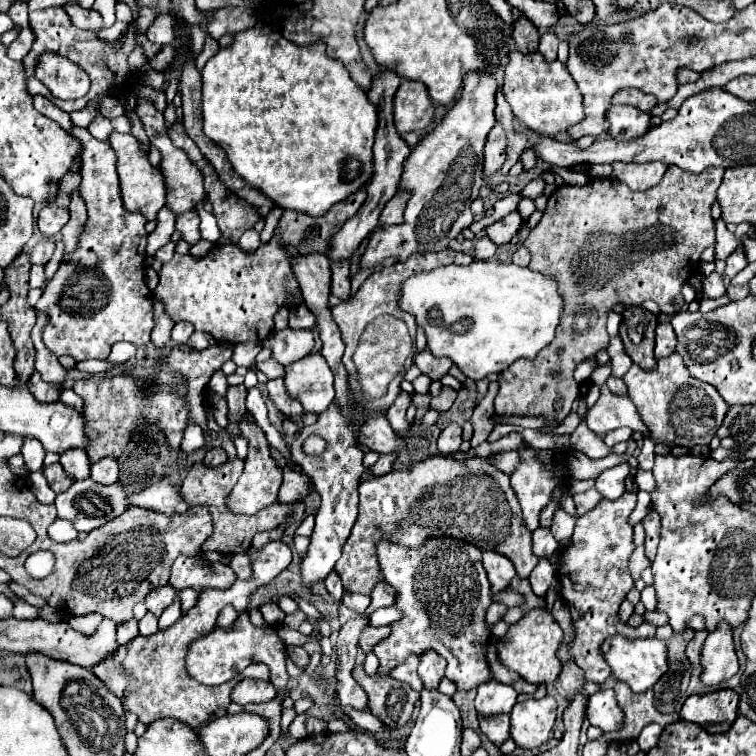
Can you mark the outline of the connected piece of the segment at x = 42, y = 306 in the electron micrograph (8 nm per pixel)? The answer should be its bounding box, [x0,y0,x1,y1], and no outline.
[35,127,153,361]

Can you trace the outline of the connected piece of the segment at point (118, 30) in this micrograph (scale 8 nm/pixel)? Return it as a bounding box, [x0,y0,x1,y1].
[99,21,125,41]

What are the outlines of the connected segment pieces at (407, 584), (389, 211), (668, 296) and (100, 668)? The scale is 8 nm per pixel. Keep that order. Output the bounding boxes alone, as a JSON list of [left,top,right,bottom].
[[373,537,493,691],[381,191,409,227],[495,165,725,421],[91,541,291,729]]

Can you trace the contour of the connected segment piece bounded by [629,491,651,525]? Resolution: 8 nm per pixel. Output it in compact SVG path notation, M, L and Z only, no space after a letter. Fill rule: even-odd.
M639 491L639 493L637 493L637 505L635 505L633 513L629 515L629 523L631 523L631 525L637 525L637 523L649 513L649 509L651 509L649 495L647 495L645 491Z

